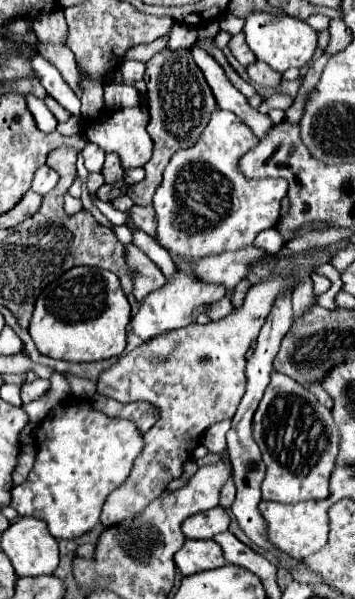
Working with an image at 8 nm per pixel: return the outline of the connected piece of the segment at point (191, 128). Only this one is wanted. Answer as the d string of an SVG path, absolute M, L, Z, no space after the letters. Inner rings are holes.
M162 49L152 57L152 61L146 63L144 81L148 87L148 103L150 103L150 137L154 141L154 155L152 161L146 165L146 177L138 185L128 187L128 197L136 205L148 205L152 203L152 193L156 191L156 185L162 181L164 167L172 159L172 155L178 149L188 149L196 145L200 139L200 133L210 121L212 111L218 107L216 99L212 95L212 89L208 87L202 71L194 63L190 49L180 51L168 51ZM162 91L162 99L160 99Z

